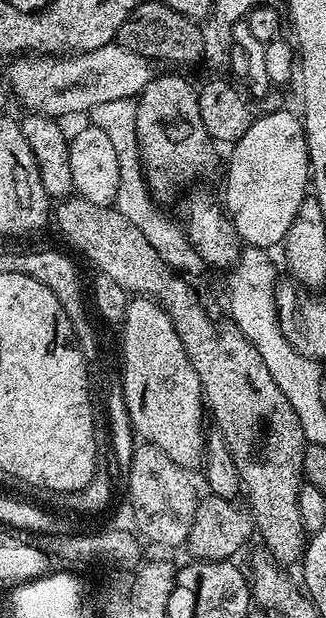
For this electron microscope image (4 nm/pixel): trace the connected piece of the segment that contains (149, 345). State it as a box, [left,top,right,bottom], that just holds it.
[121,297,205,468]

